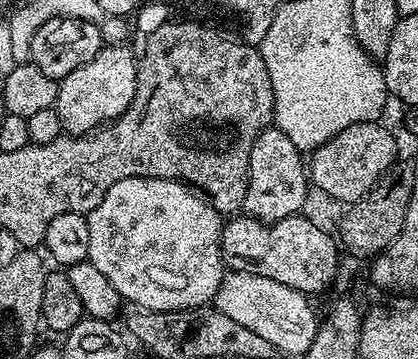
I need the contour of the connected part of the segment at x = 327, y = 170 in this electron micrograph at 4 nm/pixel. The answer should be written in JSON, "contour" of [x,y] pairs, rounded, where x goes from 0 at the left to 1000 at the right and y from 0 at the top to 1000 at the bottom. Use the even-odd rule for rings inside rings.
{"contour":[[[852,343],[842,354],[823,354],[823,365],[739,429],[737,493],[749,524],[754,515],[794,557],[844,565],[880,543],[880,532],[911,507],[914,490],[947,457],[950,426],[952,404],[914,343]]]}

